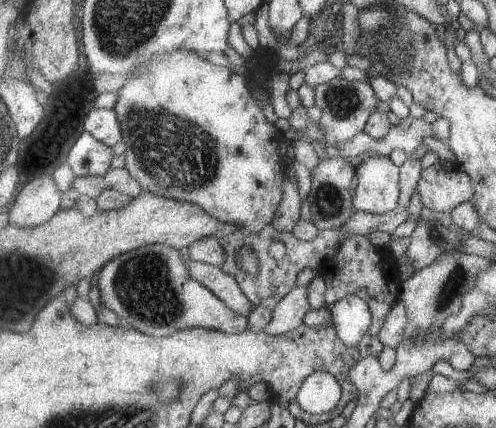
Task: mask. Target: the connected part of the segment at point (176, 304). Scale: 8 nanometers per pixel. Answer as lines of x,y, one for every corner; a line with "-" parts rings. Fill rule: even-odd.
162,244
146,245
130,253
123,253
99,271
97,286
102,302
117,314
123,324
154,337
171,336
178,330
192,328
206,328
227,334
248,331
251,327
245,315
234,311
212,290
203,286
203,283
190,277
189,267
183,260
185,256
185,252
179,252

